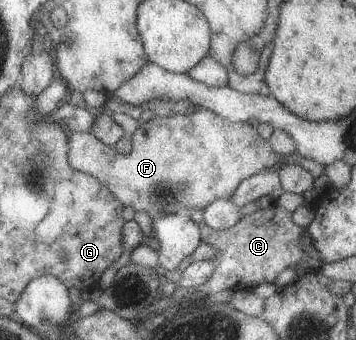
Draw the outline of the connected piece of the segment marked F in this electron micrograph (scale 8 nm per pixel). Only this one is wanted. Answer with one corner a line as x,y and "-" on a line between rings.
199,106
190,114
153,116
146,122
139,121
127,149
104,145
102,140
96,139
86,131
71,131
67,140
67,160
72,169
92,175
123,207
129,206
135,212
145,213
151,223
162,215
183,213
190,208
203,210
215,199
228,199
234,193
236,186
252,174
268,169
279,161
283,163
299,161
296,151
289,156
281,154
273,149
267,140
263,140
258,135
257,128
253,128
250,124
222,119
210,109

